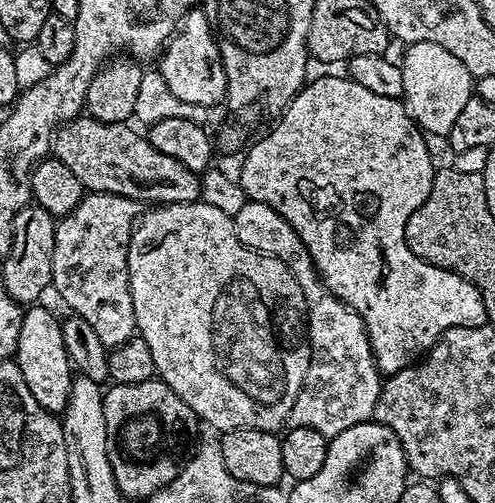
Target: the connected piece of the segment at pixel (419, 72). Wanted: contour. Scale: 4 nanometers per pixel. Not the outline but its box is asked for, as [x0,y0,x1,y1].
[399,43,475,138]

